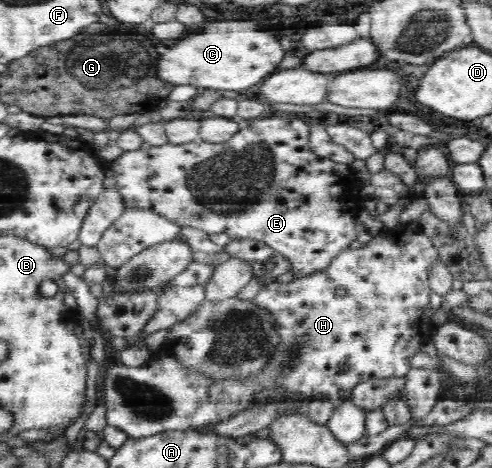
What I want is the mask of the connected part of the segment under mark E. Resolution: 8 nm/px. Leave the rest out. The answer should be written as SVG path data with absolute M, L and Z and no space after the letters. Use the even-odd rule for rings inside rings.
M271 116L271 118L259 118L259 120L253 120L251 126L243 128L239 134L235 134L231 140L223 142L223 144L211 144L209 142L189 142L187 144L174 145L171 143L163 144L163 146L150 146L149 149L137 148L135 150L127 150L121 154L117 159L113 160L108 167L113 170L113 177L116 180L116 190L123 198L126 209L147 209L154 211L155 213L171 220L179 227L191 227L202 230L209 234L227 234L229 238L236 238L244 240L259 241L259 243L267 244L267 247L274 249L277 254L283 255L291 264L293 275L297 279L301 279L311 275L318 271L325 271L331 264L333 258L339 255L342 251L349 249L352 244L356 242L359 235L358 224L356 223L356 215L358 212L358 206L350 200L350 195L347 192L351 192L347 186L354 186L353 180L347 180L347 178L353 178L350 165L337 163L330 158L319 158L317 154L313 154L307 146L307 140L309 140L309 124L305 124L303 120L299 118L291 118L291 120L285 120L285 118L279 118L279 116Z

